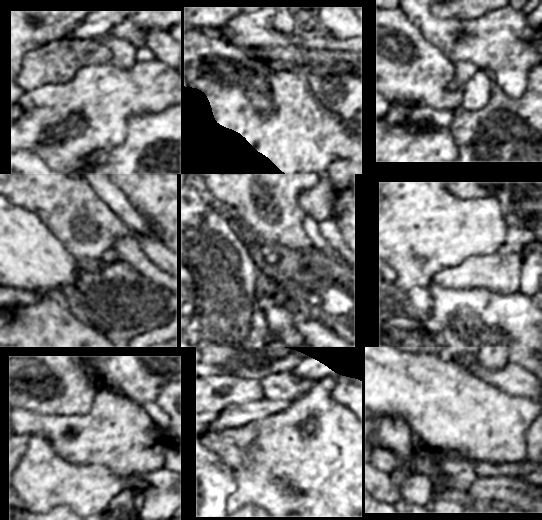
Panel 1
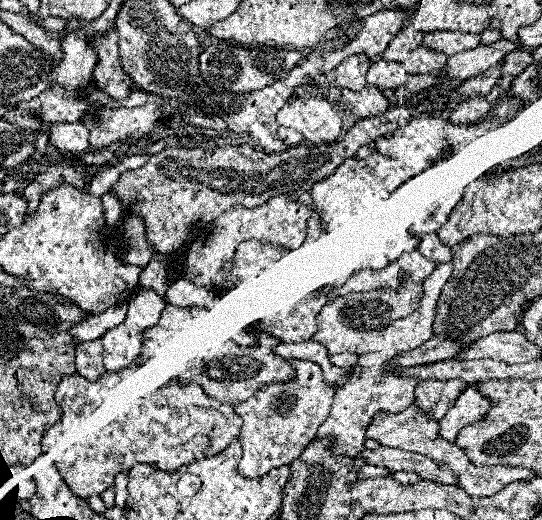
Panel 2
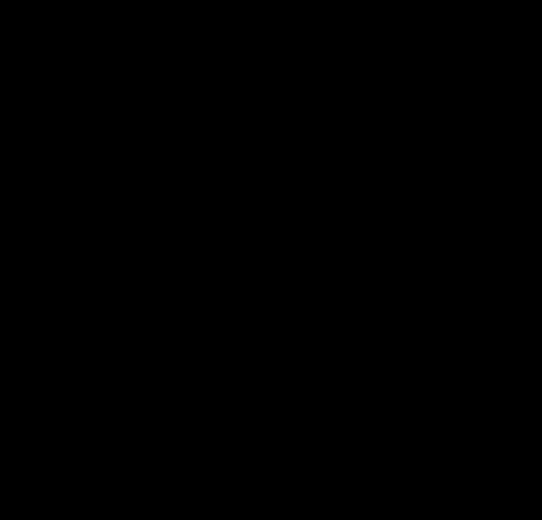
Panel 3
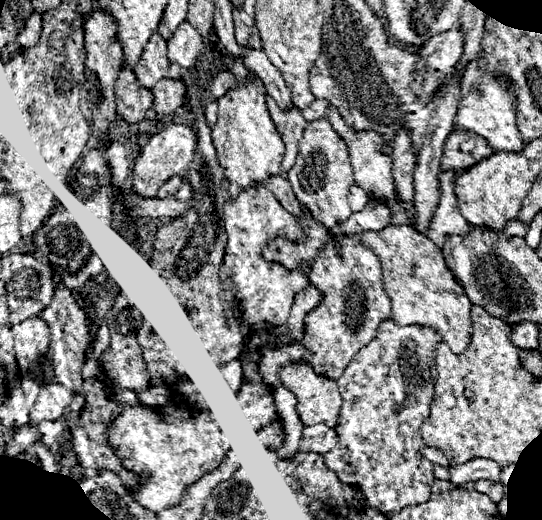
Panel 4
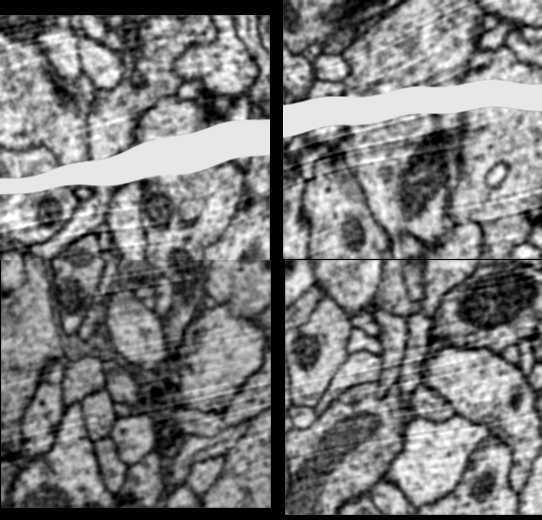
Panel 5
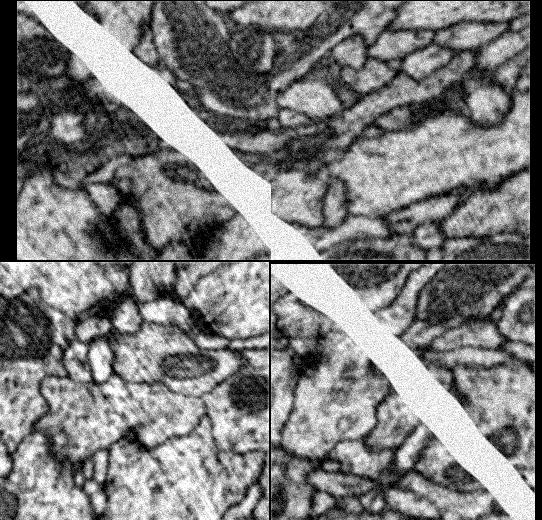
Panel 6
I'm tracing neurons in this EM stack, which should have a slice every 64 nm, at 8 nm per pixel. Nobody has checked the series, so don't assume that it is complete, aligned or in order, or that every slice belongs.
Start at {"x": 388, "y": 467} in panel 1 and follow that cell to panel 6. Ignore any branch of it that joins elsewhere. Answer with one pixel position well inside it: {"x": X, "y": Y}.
{"x": 186, "y": 190}

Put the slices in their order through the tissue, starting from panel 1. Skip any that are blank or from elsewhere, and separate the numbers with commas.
1, 6, 2, 4, 5

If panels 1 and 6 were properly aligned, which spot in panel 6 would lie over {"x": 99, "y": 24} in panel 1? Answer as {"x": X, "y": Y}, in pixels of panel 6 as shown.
{"x": 388, "y": 469}

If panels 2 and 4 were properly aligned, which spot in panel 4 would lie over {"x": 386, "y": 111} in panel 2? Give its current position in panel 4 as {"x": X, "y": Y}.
{"x": 183, "y": 83}

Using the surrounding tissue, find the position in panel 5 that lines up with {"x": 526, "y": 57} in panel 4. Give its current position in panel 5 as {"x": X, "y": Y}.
{"x": 466, "y": 505}

